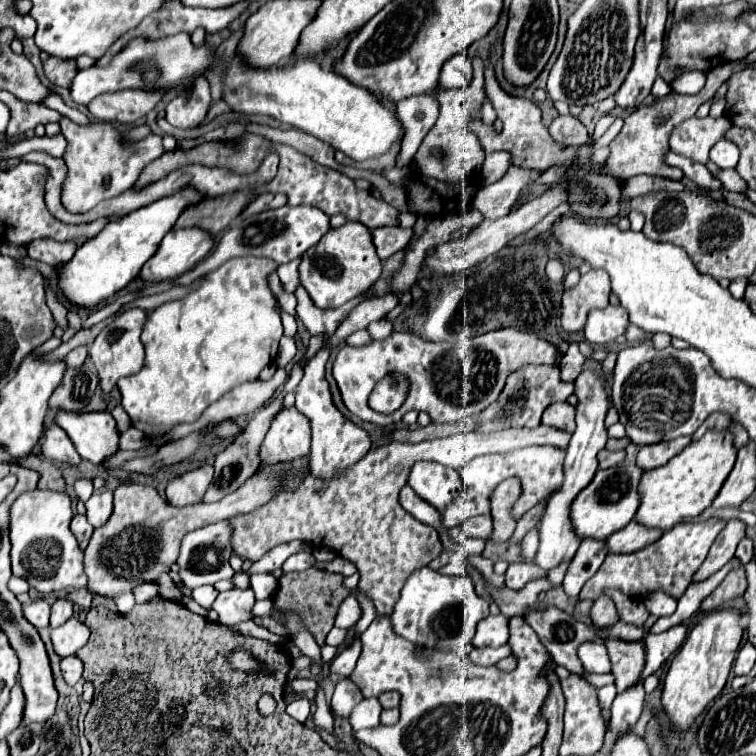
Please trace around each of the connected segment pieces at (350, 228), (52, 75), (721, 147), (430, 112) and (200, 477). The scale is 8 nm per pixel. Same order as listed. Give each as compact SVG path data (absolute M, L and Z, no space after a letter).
M348 221L338 229L330 229L310 251L306 251L306 255L302 255L300 263L302 287L320 309L342 307L350 299L370 289L380 279L380 275L382 259L374 251L370 229L354 221Z
M48 57L44 61L44 75L50 79L50 83L54 83L58 87L70 87L76 73L78 73L78 67L76 67L74 59Z
M722 137L710 153L710 161L714 161L720 169L728 169L728 167L736 167L740 157L740 149L736 147L736 143L732 143L730 139Z
M416 95L416 97L404 99L404 103L398 103L396 111L406 127L404 145L400 149L398 163L396 163L396 167L402 169L412 163L422 139L434 127L440 113L440 103L434 95Z
M204 465L200 469L184 473L182 477L176 477L174 481L168 483L168 487L166 487L168 501L174 507L202 503L204 493L212 481L214 481L214 467L212 465Z

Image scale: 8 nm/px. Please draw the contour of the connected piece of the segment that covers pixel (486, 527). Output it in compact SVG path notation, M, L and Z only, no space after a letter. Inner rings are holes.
M478 515L465 520L461 525L450 529L454 541L466 541L468 538L488 539L494 531L492 515Z

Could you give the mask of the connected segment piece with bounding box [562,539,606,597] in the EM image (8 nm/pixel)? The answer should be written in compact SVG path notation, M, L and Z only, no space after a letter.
M584 539L574 555L574 559L570 561L570 567L566 571L564 577L564 591L570 597L578 597L582 585L598 571L598 567L602 565L606 557L606 547L604 541L596 541L596 539Z

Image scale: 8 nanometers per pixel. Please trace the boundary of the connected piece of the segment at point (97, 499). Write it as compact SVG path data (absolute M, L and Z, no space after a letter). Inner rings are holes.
M110 489L102 493L94 493L86 501L86 517L92 527L100 527L102 523L106 523L110 513L112 513L112 491Z

